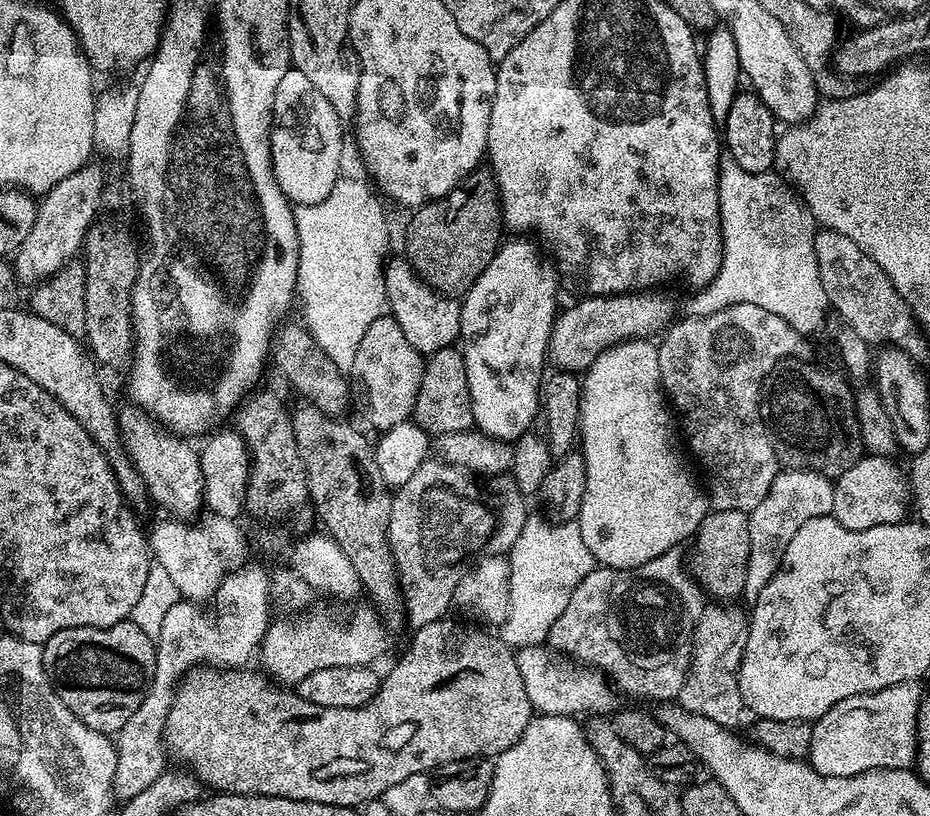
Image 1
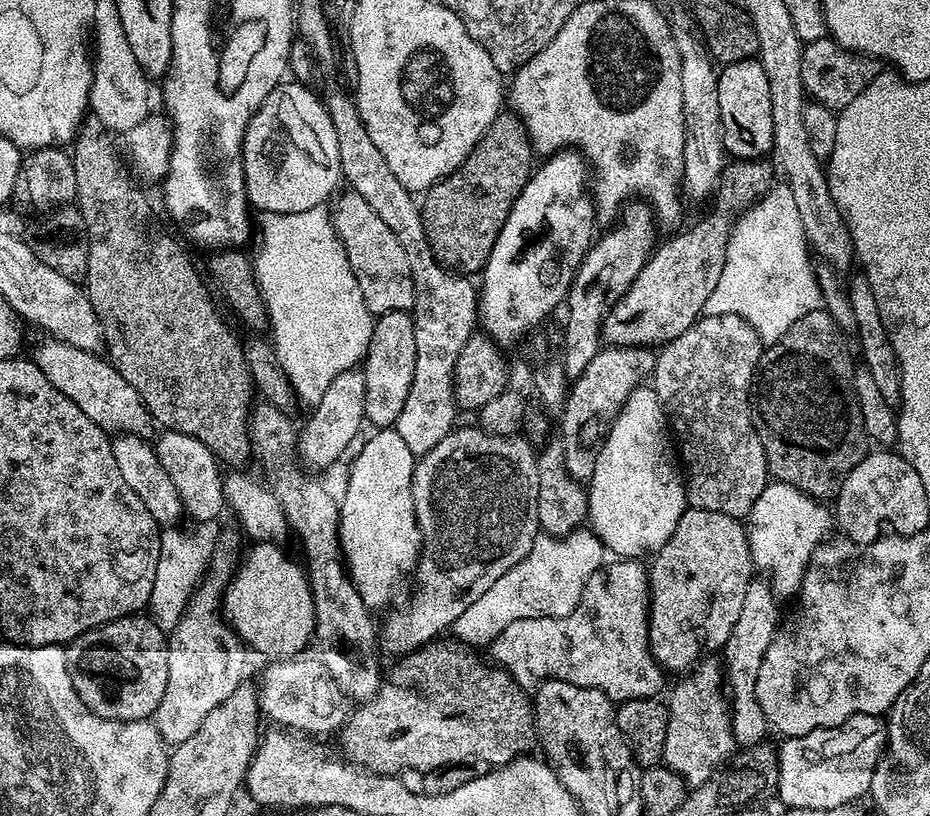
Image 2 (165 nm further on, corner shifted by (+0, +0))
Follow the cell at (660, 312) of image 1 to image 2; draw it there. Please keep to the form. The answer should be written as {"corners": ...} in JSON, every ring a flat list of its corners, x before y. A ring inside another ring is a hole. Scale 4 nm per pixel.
{"corners":[[761,158,733,159,725,163,724,173,711,201,712,213,702,217,693,228,677,231,673,240,665,244,663,241,653,251,630,290,626,290,623,298,608,312,602,329,605,345,614,348,663,346,685,334,702,316,706,298,714,294,714,286,718,286,718,278,722,278,722,266,726,266,726,246,737,216,773,187,773,165,768,165,768,162]]}

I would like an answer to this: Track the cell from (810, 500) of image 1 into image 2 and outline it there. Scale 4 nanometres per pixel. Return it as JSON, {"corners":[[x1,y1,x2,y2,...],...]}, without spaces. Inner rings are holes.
{"corners":[[753,578,746,590,746,599,742,602,742,611,738,614,738,622,734,622,732,637,724,643,722,649,722,667,726,673,726,688,730,693,733,736,737,745,740,746,761,743,767,737,764,735,770,732,766,714,762,714,762,706,758,706,756,701,756,687,762,658,766,654,770,642,776,636,778,627,776,604,778,604,778,600,772,594,769,581,764,578]]}

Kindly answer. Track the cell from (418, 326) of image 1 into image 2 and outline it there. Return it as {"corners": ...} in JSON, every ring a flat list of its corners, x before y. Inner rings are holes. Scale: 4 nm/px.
{"corners":[[345,191,345,196,336,204,332,224,338,238,343,242,346,258,356,275,362,298,373,317,387,312,408,312,415,309,414,278,410,274,410,262,406,262,406,250,402,250,394,230,374,214,374,210,357,192]]}

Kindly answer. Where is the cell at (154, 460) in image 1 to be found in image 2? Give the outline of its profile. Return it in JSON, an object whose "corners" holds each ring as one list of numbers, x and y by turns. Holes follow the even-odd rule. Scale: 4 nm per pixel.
{"corners":[[53,338,45,340,45,344,38,345,33,352,30,352,30,359,38,366,38,370,42,370,42,374,46,374,46,378,50,378,50,386,54,386,54,390,62,390,62,394,66,394,66,398,70,398,70,402,74,402,74,406,78,406,78,410,82,410,82,414,90,418,90,422,94,422,109,434,131,434,143,438,149,435,147,433,148,424,150,425,148,407,142,402,138,390,134,390,134,386,130,386,130,382,126,382,126,378,118,374,118,370,112,363,101,358,97,353,78,349,64,341]]}

